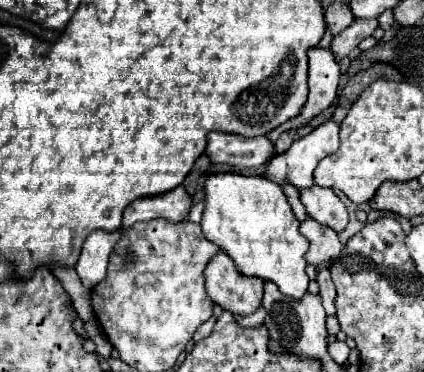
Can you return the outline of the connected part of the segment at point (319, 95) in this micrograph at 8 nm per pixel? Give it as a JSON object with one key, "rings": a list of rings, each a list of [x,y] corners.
{"rings":[[[311,48],[309,52],[309,98],[299,118],[287,121],[266,135],[273,145],[276,144],[282,132],[305,126],[309,120],[313,120],[315,116],[319,116],[325,108],[333,104],[333,100],[337,98],[339,76],[341,74],[339,74],[335,56],[331,56],[331,52],[325,48]]]}

